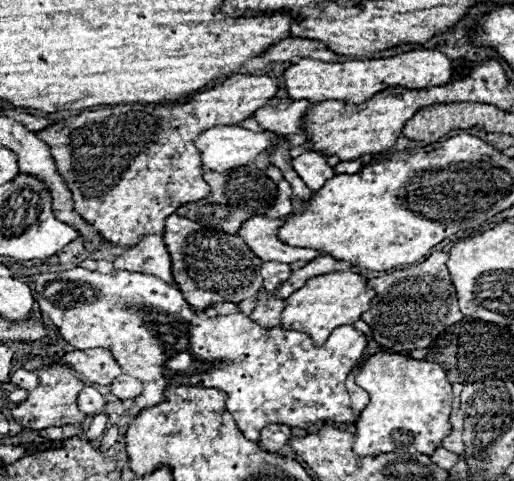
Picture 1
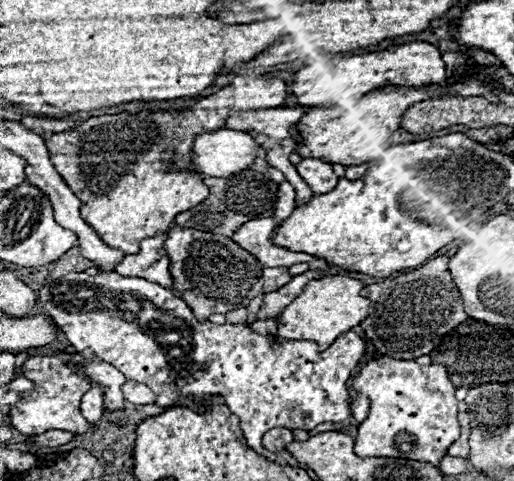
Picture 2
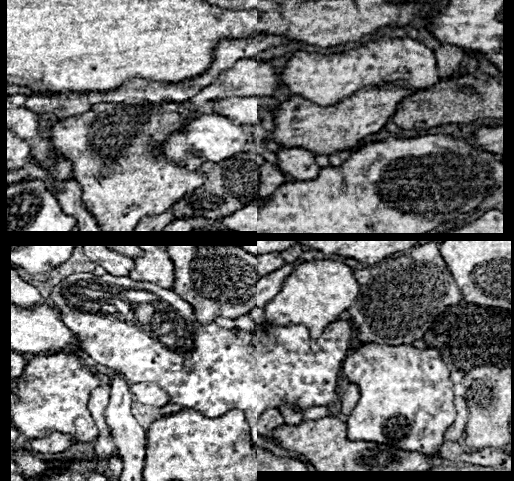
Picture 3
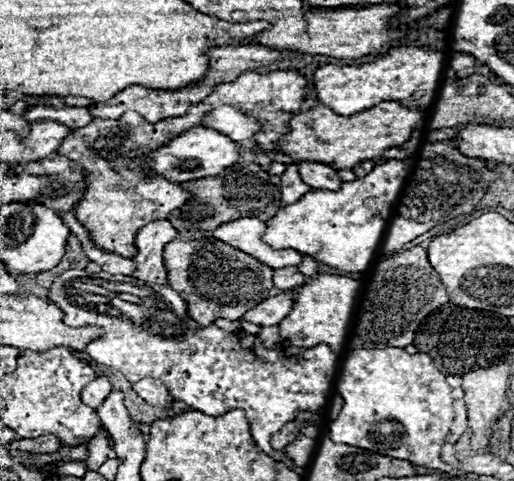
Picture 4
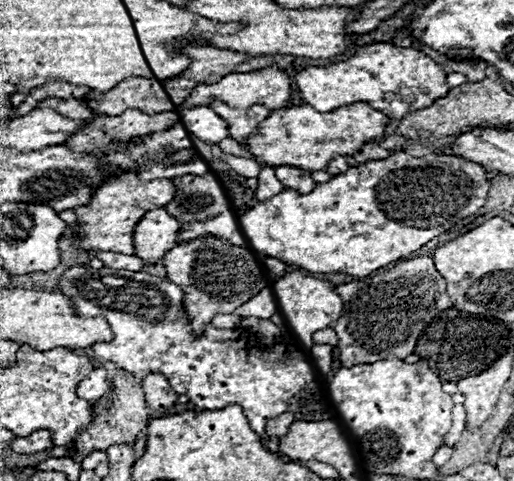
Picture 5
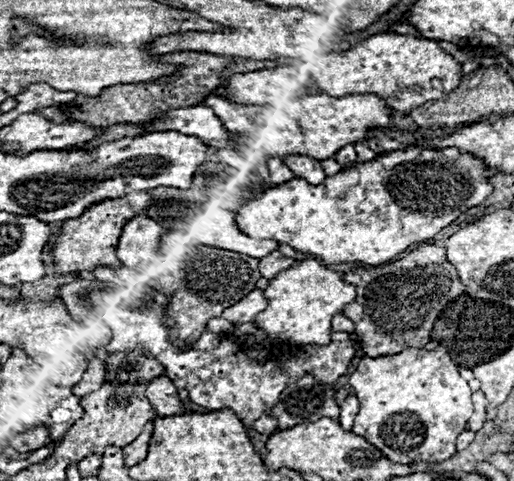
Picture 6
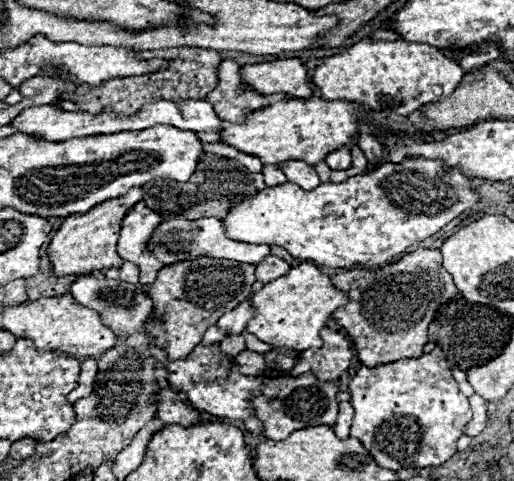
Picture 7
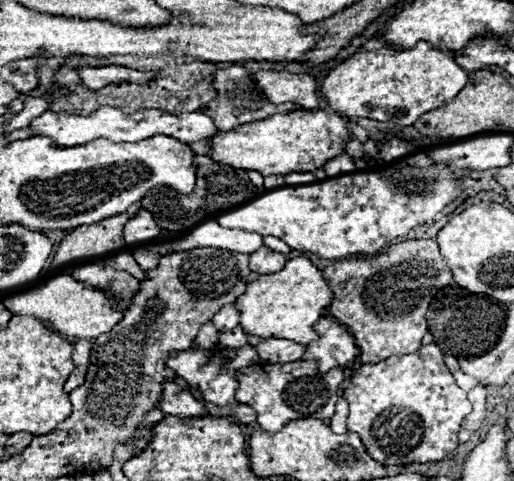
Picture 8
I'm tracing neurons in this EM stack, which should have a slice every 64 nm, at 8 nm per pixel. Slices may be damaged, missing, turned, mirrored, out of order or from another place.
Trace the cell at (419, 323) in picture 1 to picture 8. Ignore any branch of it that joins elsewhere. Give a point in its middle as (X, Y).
(384, 301)

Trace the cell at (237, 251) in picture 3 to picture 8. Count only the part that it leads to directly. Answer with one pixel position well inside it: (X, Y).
(125, 376)

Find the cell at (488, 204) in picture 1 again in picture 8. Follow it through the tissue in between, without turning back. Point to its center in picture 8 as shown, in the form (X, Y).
(363, 213)

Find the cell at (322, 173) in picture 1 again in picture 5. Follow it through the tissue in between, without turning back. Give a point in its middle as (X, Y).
(293, 178)

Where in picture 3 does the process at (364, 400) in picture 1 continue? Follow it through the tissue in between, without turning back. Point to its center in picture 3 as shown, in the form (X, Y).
(350, 399)

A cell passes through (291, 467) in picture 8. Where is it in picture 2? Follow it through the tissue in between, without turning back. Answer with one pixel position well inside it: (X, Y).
(353, 480)

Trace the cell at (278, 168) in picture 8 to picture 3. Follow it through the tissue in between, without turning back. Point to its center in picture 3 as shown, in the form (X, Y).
(327, 129)

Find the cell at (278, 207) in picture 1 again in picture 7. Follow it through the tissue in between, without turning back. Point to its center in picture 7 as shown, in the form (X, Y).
(274, 176)

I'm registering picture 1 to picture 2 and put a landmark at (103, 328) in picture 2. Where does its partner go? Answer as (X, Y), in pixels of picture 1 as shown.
(99, 323)

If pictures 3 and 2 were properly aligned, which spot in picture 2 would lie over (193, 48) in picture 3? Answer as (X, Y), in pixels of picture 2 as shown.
(190, 63)

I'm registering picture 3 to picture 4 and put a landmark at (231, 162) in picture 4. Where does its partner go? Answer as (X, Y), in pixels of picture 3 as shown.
(229, 149)

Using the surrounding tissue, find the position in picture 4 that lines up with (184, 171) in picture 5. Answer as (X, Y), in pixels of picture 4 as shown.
(182, 178)

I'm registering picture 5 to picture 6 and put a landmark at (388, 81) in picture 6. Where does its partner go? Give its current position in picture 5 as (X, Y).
(375, 90)

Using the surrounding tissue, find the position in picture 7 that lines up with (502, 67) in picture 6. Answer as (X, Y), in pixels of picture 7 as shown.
(498, 72)

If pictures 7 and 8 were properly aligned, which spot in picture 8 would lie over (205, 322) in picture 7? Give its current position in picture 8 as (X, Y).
(202, 311)

